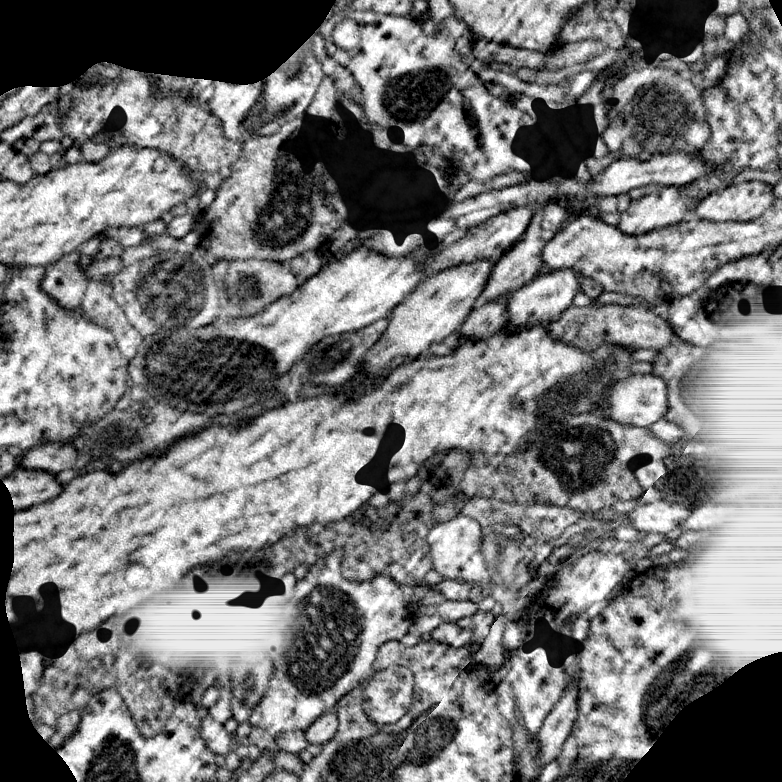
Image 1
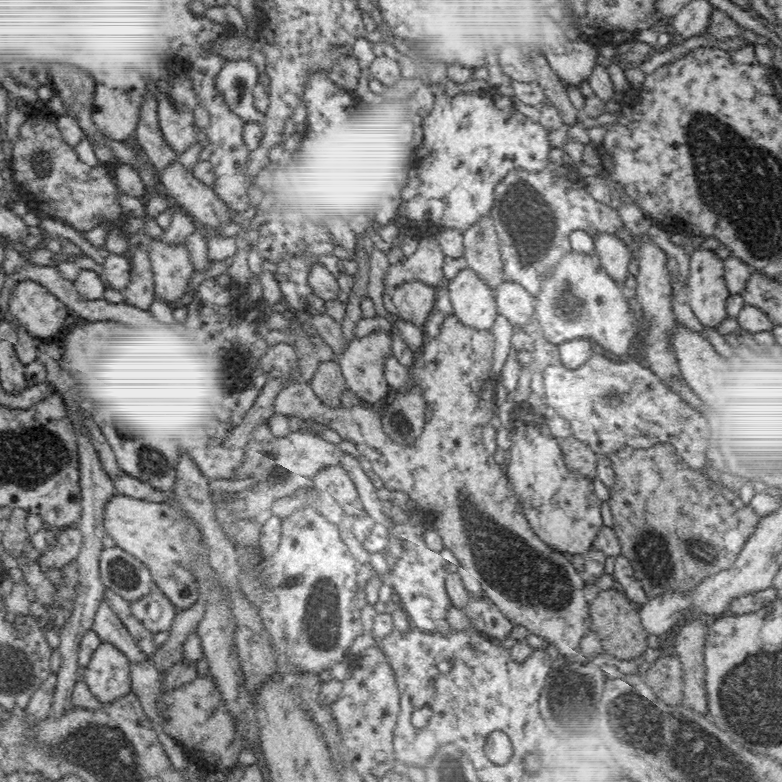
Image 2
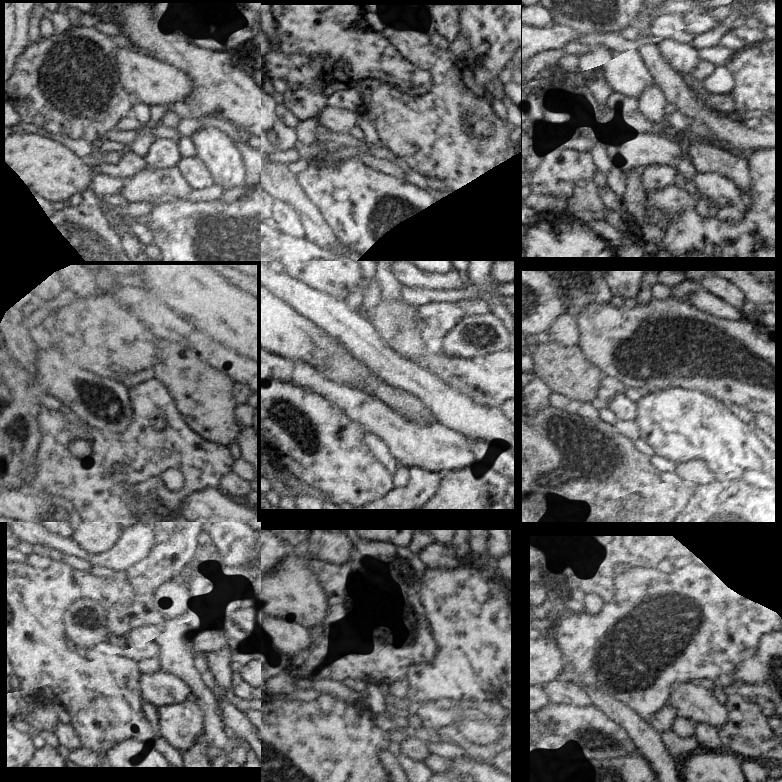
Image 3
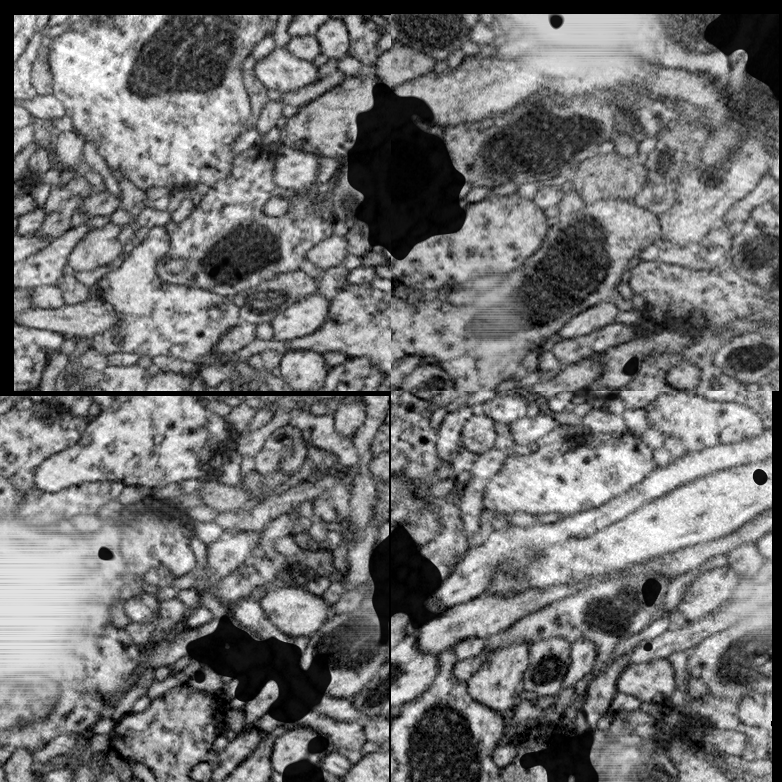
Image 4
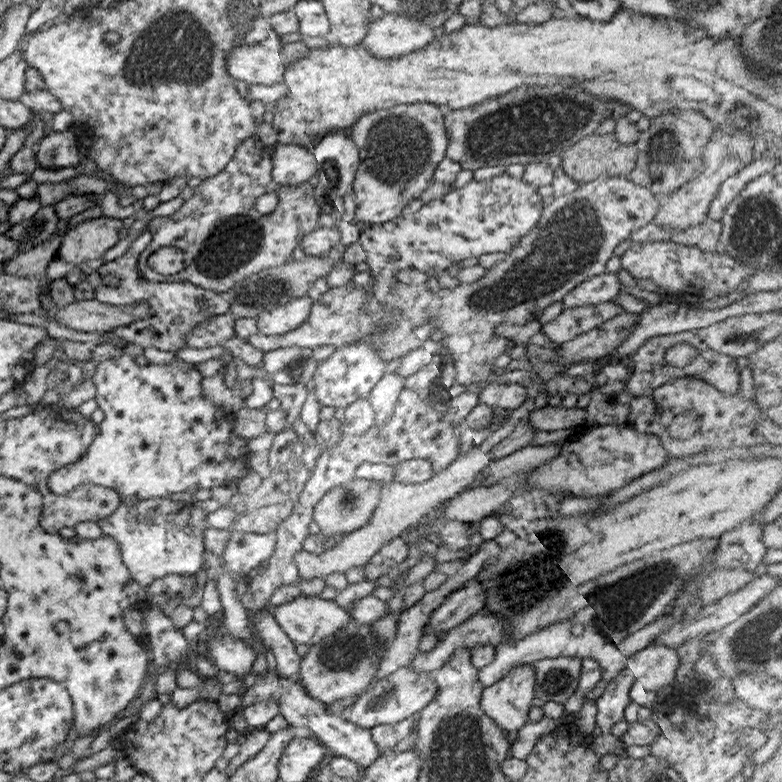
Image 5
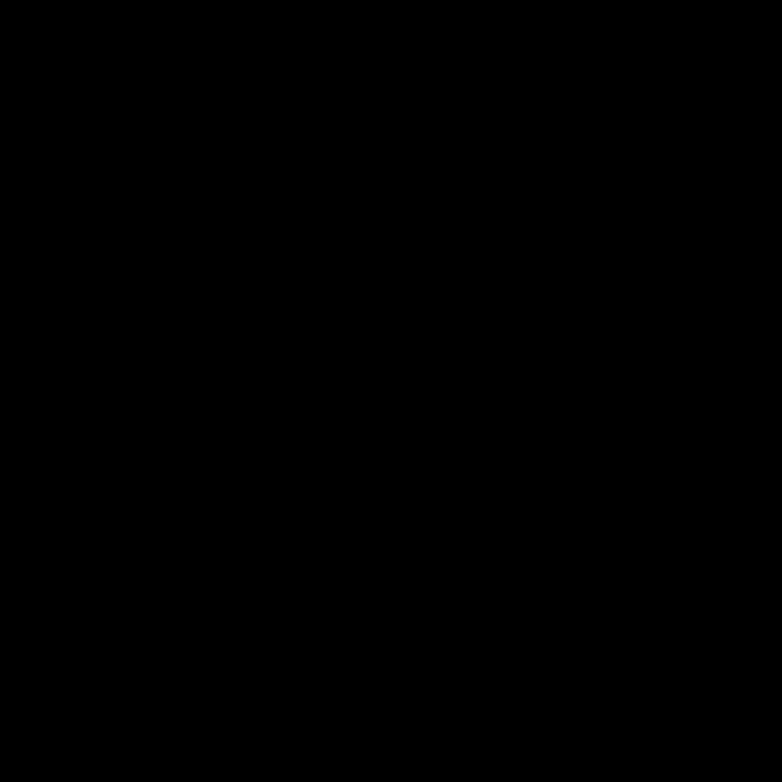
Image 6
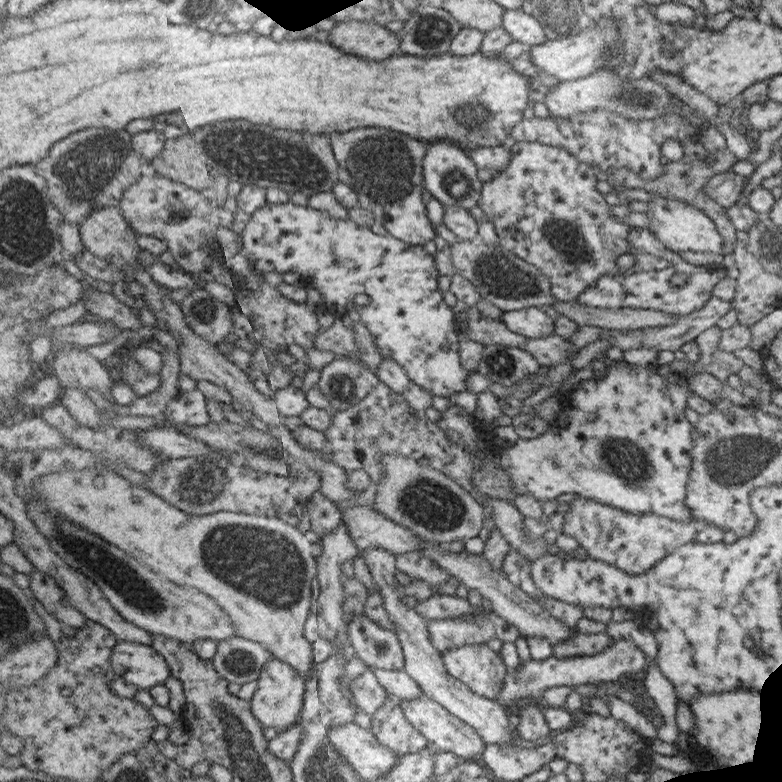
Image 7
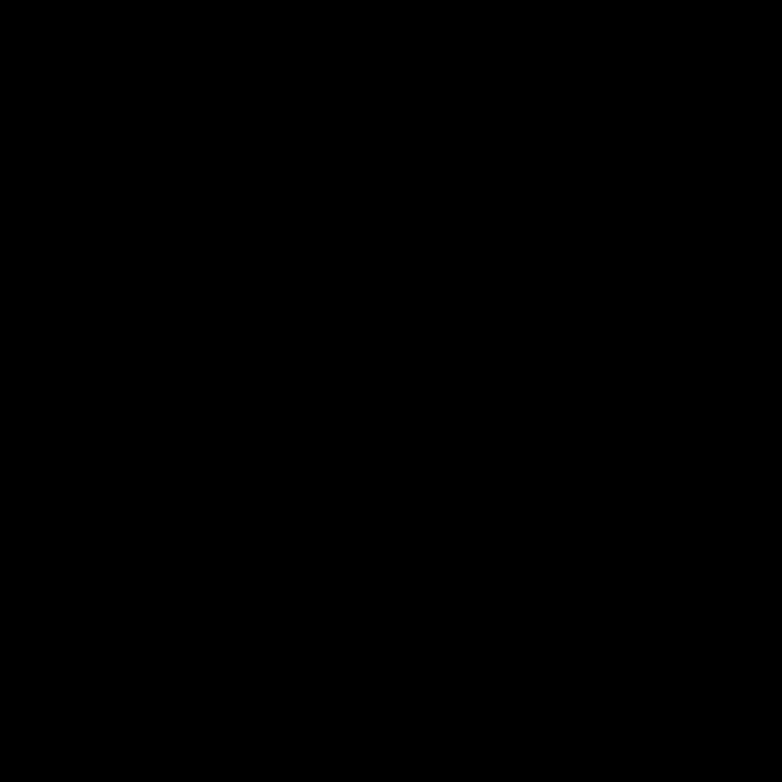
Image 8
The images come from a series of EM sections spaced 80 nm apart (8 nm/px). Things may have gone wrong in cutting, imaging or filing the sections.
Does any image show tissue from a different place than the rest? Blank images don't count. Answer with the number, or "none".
1

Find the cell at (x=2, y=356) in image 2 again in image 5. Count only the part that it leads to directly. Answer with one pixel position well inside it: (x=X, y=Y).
(x=397, y=771)

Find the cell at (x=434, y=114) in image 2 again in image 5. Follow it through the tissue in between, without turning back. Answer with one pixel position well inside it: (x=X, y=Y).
(x=175, y=308)

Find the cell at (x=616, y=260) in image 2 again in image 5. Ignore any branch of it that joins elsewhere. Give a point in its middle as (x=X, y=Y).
(x=292, y=165)

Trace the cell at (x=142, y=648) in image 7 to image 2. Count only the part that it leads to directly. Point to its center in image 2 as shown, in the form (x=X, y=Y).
(x=106, y=674)

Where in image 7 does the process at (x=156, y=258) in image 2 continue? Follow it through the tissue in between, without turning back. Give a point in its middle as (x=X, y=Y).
(x=480, y=628)

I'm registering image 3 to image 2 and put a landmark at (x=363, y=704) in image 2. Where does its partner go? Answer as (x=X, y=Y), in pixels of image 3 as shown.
(x=211, y=397)

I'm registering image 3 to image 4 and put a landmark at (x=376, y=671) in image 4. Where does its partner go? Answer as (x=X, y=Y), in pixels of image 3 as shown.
(x=609, y=766)

